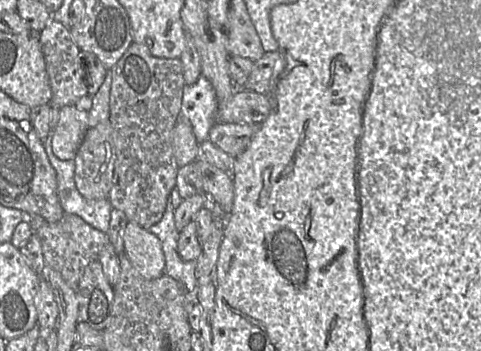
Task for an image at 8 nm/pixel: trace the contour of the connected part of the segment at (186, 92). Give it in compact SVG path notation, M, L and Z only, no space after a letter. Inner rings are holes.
M202 74L196 83L184 85L181 116L190 122L199 144L208 140L209 131L217 122L217 107L215 90Z

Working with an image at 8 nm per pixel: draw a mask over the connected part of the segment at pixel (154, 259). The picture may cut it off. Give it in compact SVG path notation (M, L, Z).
M128 221L123 238L127 258L143 277L156 279L164 275L166 259L156 235Z

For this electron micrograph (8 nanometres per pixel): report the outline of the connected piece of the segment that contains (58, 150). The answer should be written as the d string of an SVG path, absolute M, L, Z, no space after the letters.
M73 105L59 109L59 122L54 129L52 150L61 160L74 159L89 128L88 111Z

